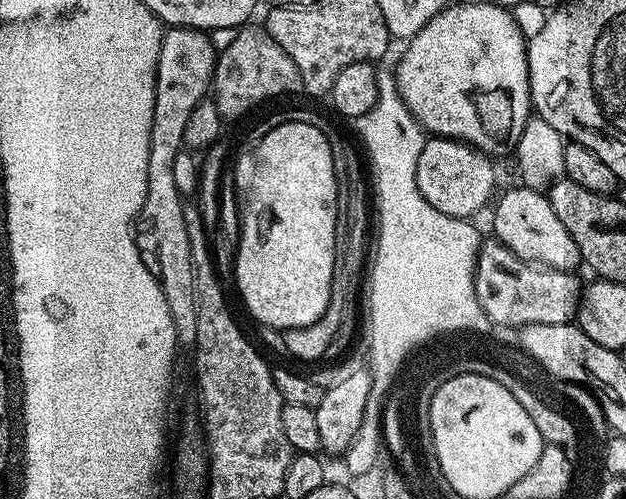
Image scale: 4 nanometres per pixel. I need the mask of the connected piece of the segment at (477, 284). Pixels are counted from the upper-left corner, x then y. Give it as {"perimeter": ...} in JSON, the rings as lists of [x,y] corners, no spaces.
{"perimeter":[[[497,240],[483,241],[478,248],[478,263],[474,269],[474,287],[480,308],[497,326],[521,328],[528,324],[567,324],[577,315],[578,300],[582,297],[583,283],[578,283],[578,274],[565,270],[548,270],[540,266],[523,262],[504,243]]]}

